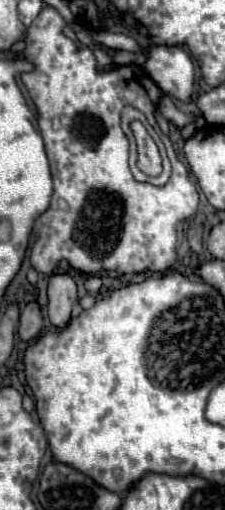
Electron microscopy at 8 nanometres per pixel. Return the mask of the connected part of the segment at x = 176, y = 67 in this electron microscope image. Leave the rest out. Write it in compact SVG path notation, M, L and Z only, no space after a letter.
M156 45L150 49L144 71L158 87L182 103L190 103L194 89L194 63L182 47Z

